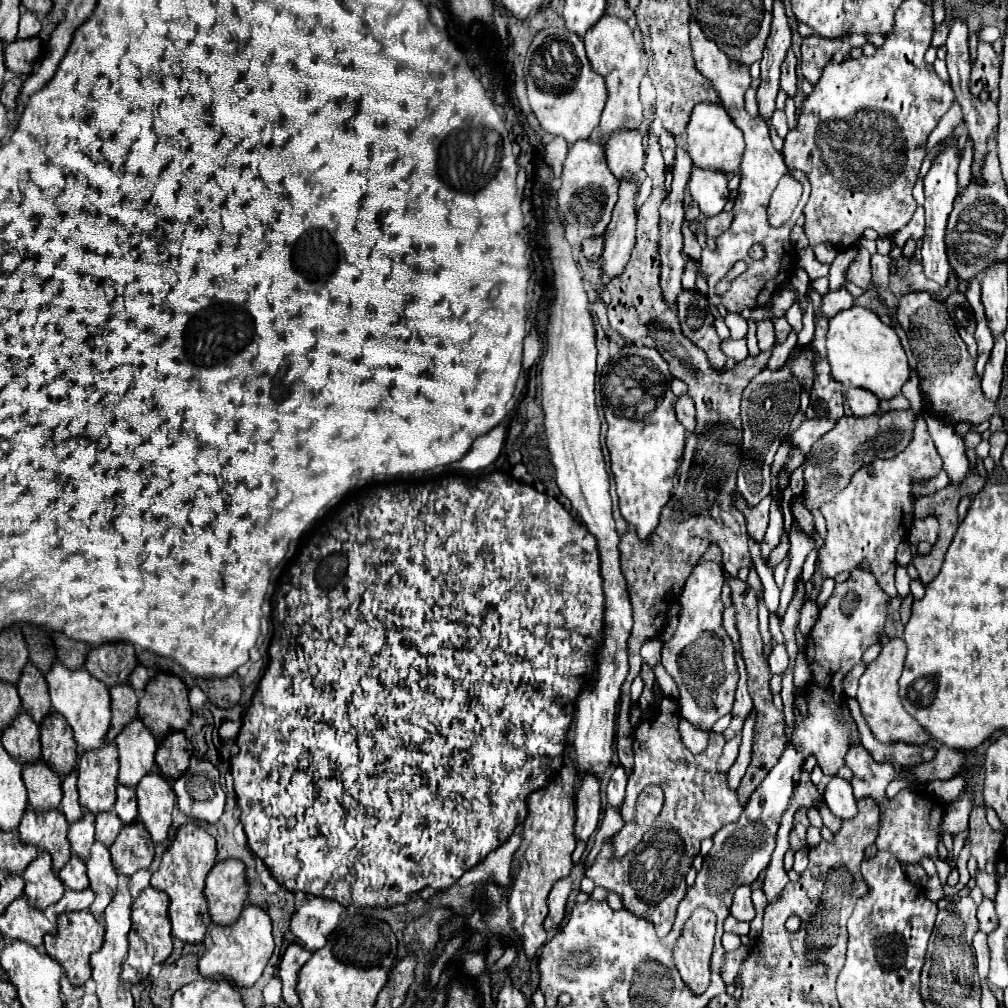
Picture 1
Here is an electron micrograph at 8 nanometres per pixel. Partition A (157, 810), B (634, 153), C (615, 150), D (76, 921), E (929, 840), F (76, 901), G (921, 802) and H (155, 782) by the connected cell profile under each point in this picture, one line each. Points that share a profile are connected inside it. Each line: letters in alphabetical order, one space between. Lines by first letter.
A H
B C
D
E G
F

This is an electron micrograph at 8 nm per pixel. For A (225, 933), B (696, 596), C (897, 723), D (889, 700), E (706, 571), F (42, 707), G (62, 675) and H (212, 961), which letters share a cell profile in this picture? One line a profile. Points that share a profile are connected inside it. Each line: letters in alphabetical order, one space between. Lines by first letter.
A H
B E
C D
F
G

